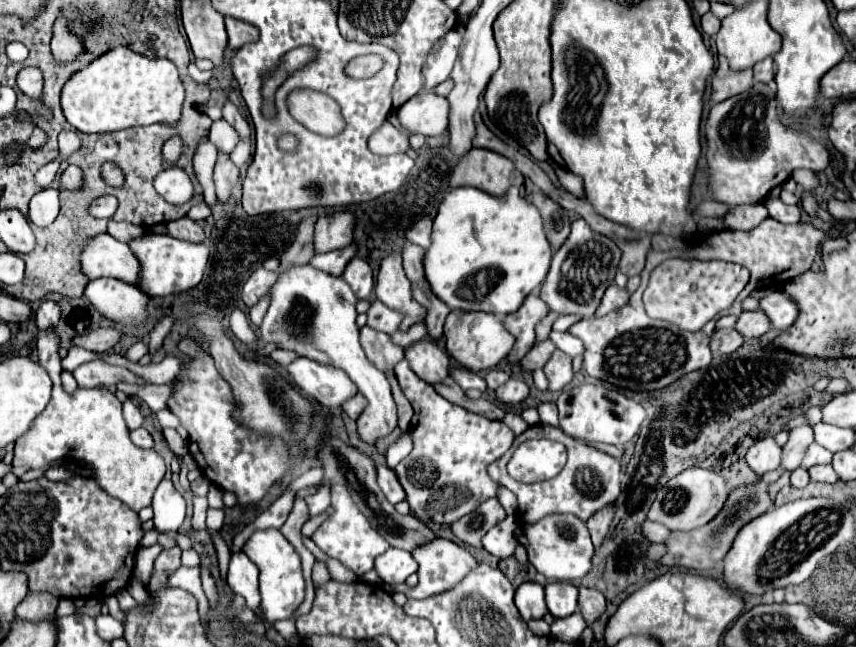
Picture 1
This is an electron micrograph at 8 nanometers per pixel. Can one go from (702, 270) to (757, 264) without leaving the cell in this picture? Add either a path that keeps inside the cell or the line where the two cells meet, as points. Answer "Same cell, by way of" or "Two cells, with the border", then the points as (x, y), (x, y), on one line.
Two cells, with the border (699, 259), (703, 261), (723, 260), (735, 262), (746, 266), (751, 272), (751, 279), (749, 279), (748, 285), (736, 298), (734, 305), (723, 314)

